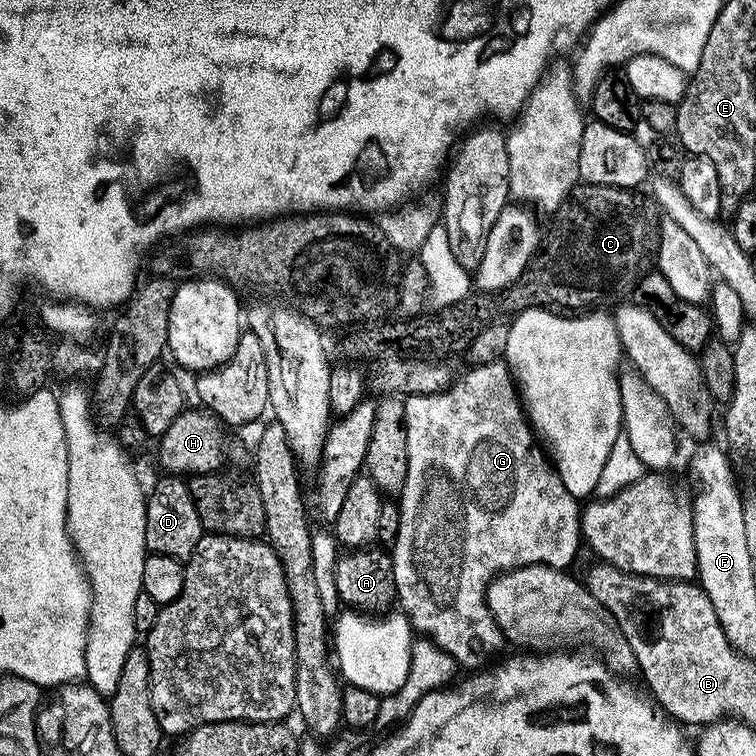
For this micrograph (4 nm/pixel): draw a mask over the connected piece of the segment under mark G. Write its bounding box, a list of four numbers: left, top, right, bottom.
[391,363,582,668]

